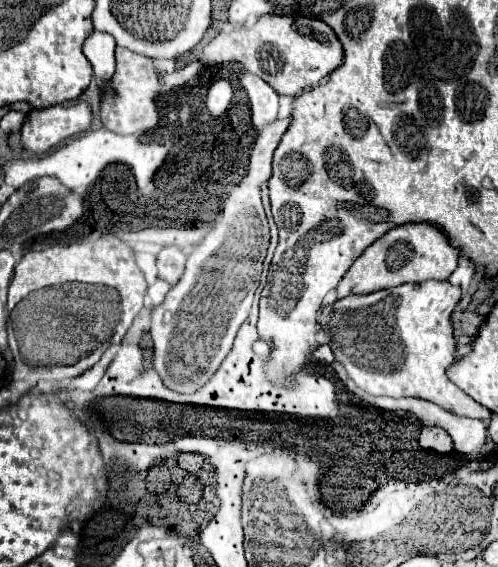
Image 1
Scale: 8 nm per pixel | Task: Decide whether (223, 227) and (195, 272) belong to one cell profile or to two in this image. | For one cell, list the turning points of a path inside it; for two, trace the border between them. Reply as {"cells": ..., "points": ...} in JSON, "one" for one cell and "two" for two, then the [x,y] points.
{"cells":"one","points":[[207,250]]}

